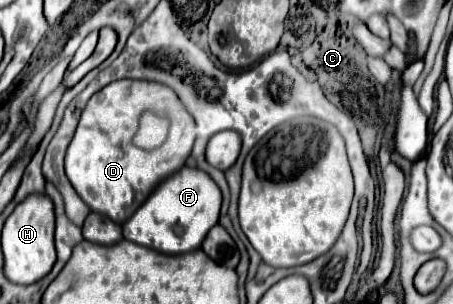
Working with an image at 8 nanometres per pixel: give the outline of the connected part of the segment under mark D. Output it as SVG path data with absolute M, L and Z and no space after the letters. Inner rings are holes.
M121 79L97 91L81 113L75 135L65 153L65 173L77 195L91 211L107 215L115 223L125 223L169 175L185 165L195 141L193 117L167 85L155 81ZM145 111L169 119L169 133L163 145L141 149L133 143L139 119Z

